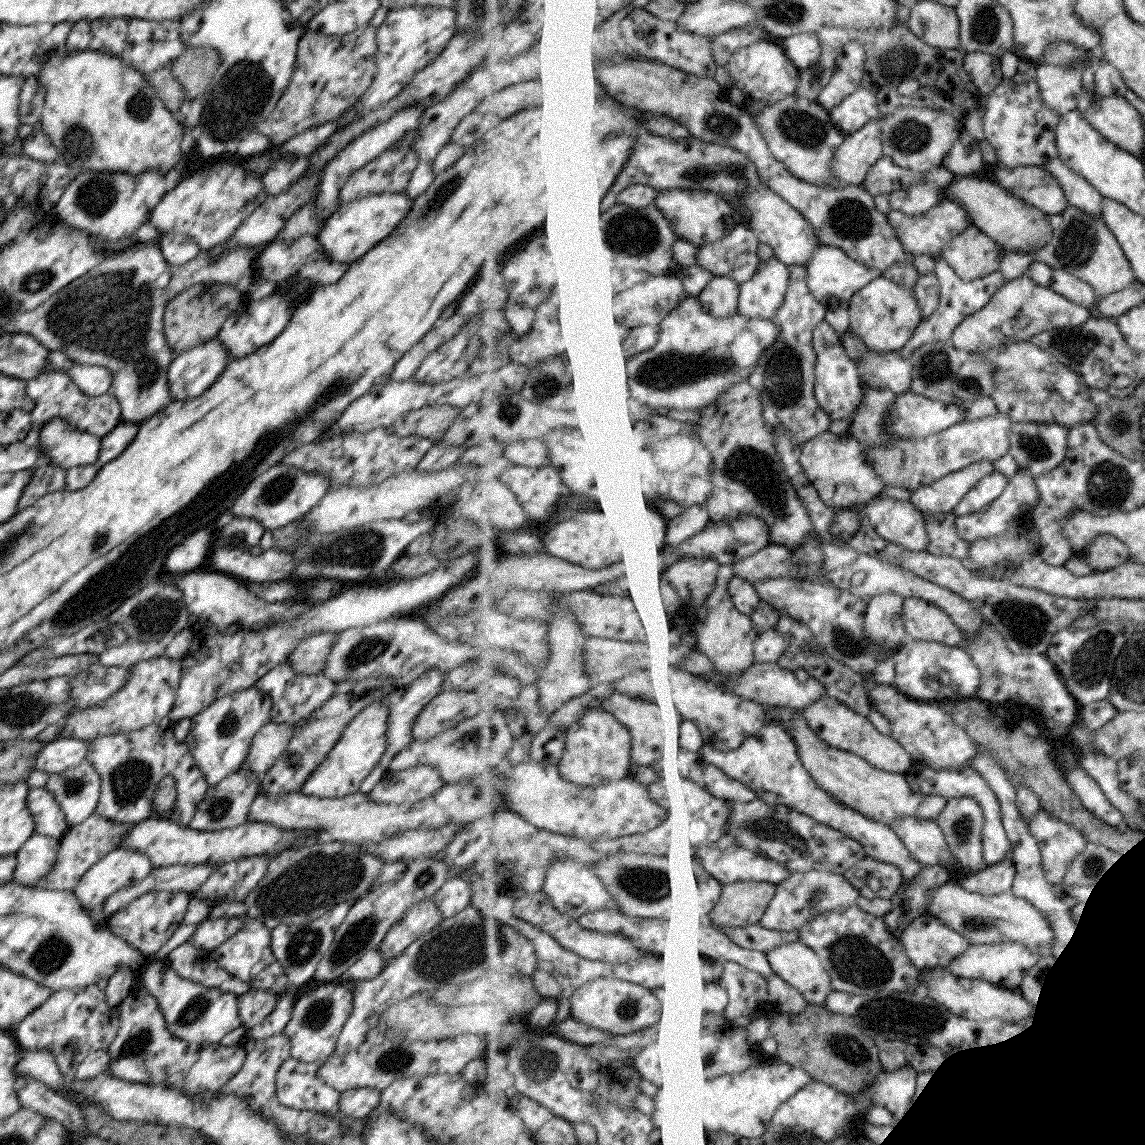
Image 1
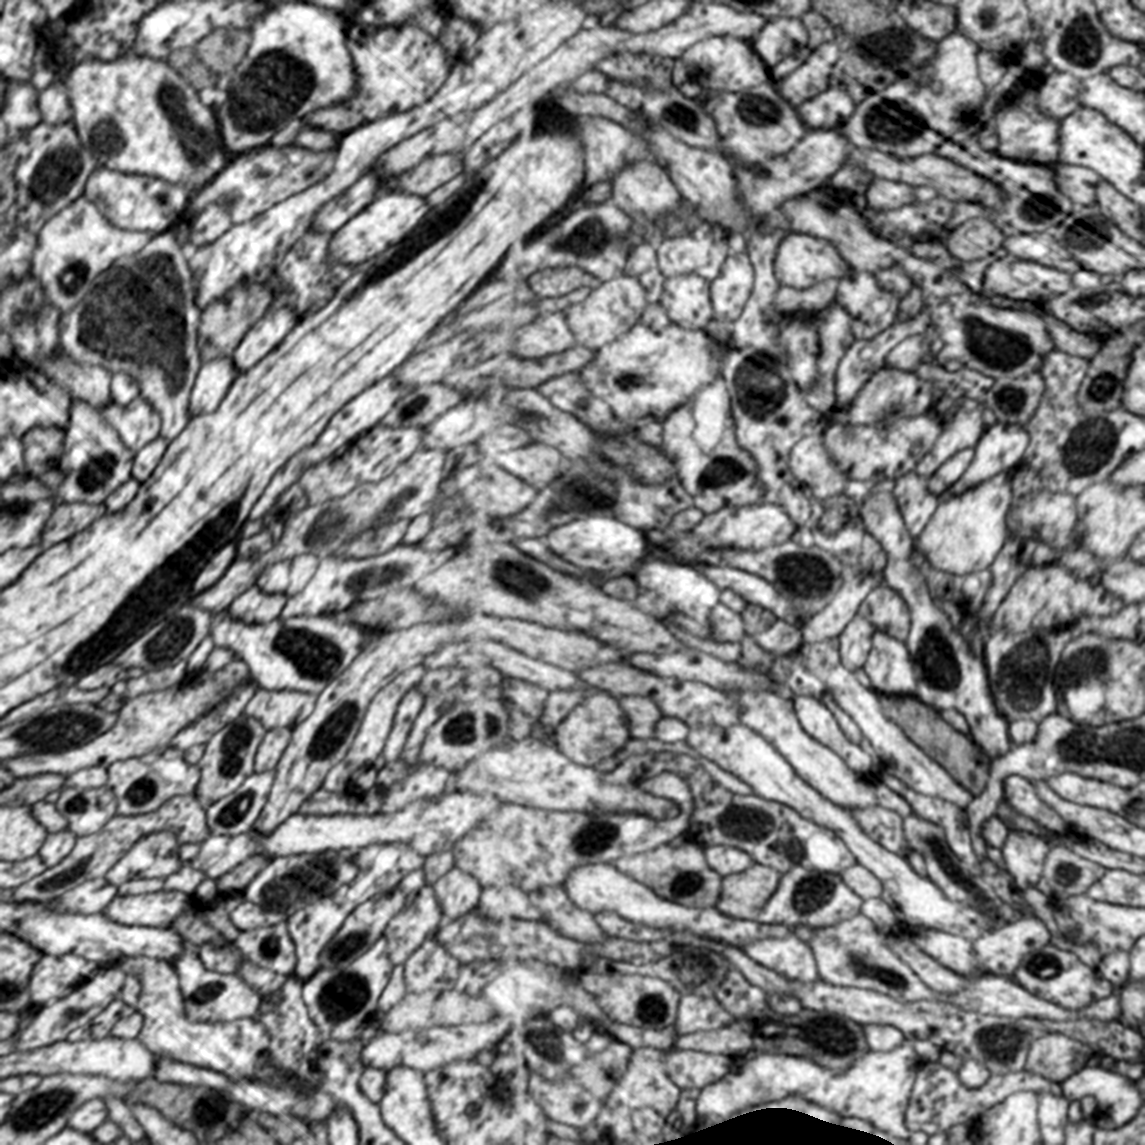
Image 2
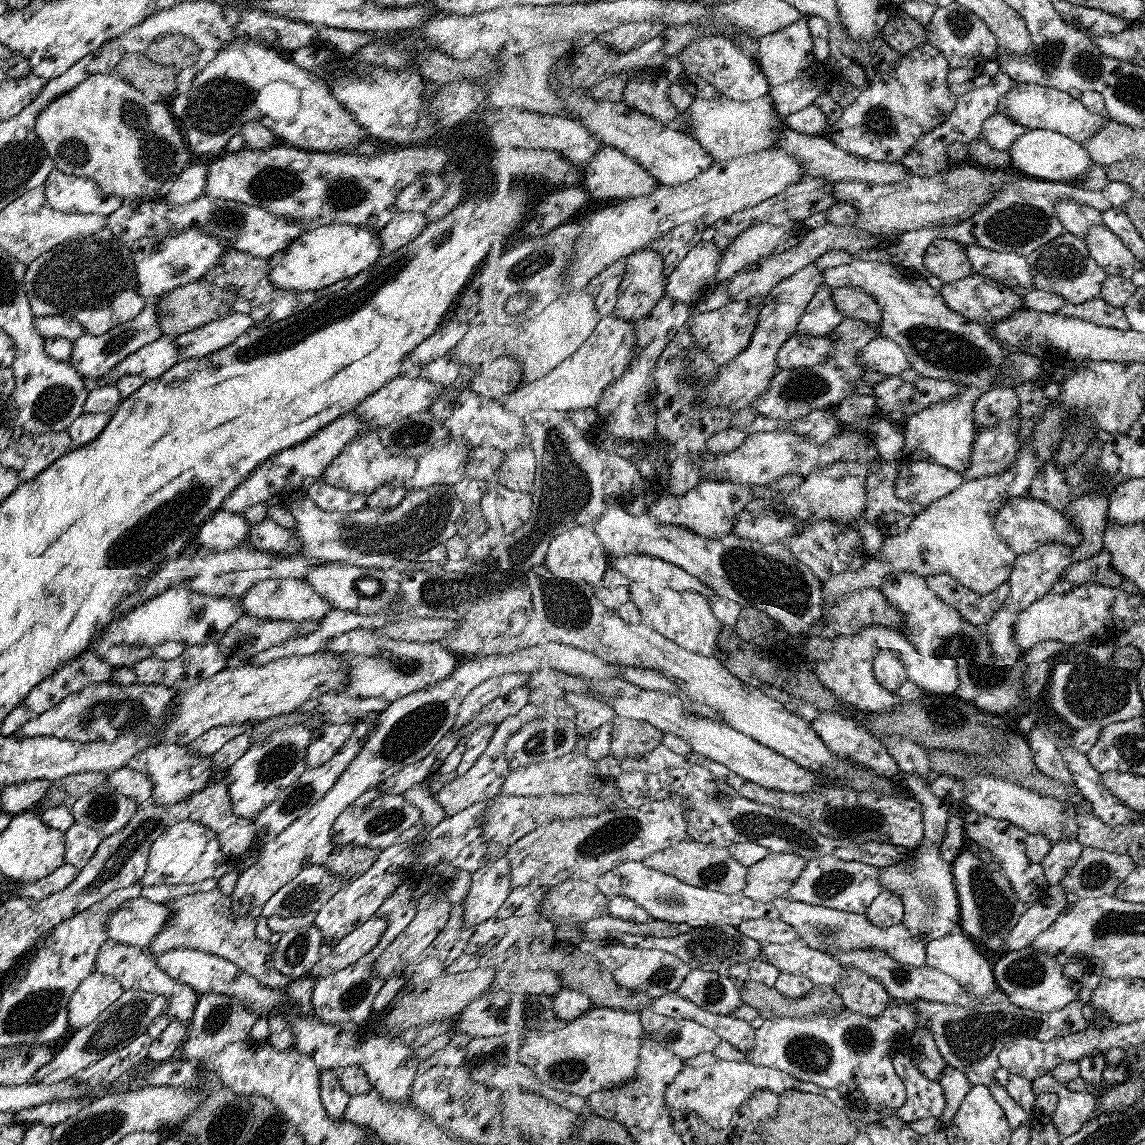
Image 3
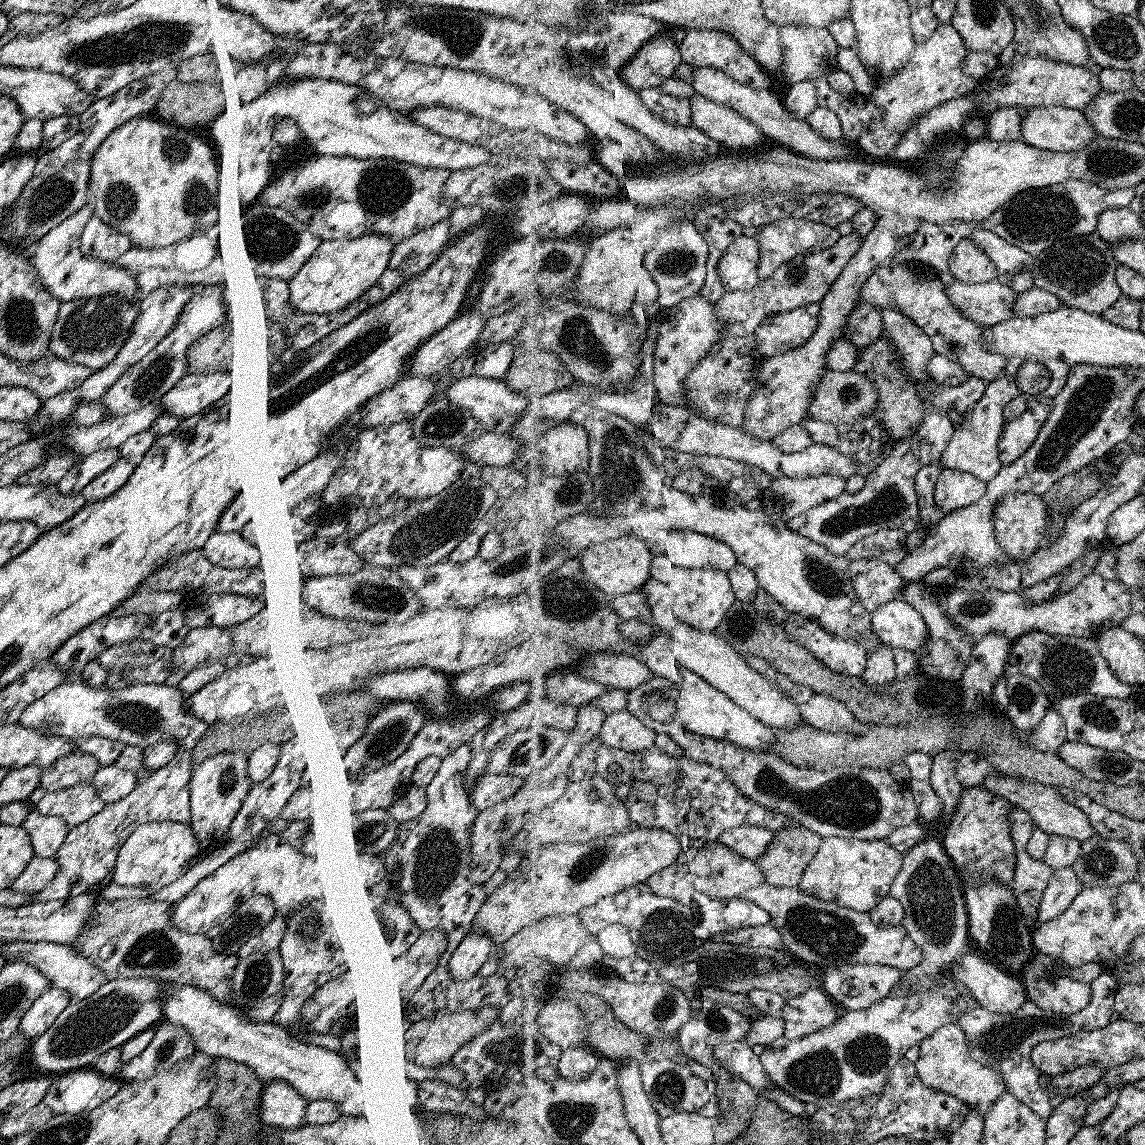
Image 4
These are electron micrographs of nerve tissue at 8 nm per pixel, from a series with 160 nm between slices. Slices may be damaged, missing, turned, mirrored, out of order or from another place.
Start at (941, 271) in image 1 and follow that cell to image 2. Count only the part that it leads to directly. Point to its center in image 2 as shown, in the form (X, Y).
(865, 359)

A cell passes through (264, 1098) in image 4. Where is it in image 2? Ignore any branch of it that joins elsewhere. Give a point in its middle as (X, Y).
(342, 1129)

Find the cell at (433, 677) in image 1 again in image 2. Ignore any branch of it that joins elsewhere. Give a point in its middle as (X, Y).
(410, 704)

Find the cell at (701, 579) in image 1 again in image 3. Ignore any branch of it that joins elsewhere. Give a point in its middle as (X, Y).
(691, 621)

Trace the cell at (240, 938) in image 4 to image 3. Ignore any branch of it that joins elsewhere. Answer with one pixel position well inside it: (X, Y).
(306, 893)

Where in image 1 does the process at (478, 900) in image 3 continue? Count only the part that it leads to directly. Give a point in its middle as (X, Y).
(455, 894)

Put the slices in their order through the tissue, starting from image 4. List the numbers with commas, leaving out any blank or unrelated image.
4, 3, 2, 1

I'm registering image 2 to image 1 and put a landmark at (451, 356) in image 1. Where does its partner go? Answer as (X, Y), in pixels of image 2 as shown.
(465, 345)

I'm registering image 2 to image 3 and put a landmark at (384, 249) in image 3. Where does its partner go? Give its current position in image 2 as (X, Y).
(412, 226)

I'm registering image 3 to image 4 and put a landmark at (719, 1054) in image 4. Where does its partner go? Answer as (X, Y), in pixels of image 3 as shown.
(722, 1030)

